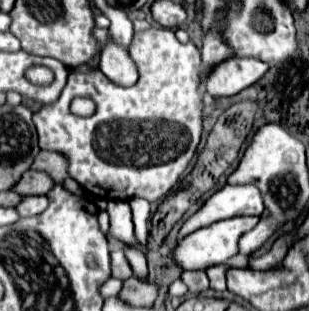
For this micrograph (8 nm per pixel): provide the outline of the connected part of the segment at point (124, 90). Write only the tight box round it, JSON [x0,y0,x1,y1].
[33,27,203,201]

